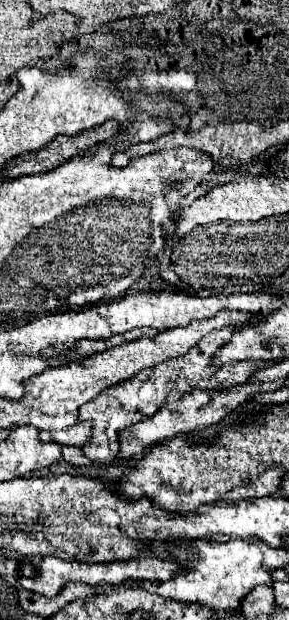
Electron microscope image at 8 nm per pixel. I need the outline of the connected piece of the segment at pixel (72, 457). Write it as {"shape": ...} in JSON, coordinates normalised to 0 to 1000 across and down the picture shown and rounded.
{"shape":[[[225,719],[225,723],[211,726],[211,732],[218,732],[218,742],[232,742],[232,745],[246,745],[246,748],[260,748],[260,752],[308,752],[308,748],[315,748],[315,742],[287,732],[280,723]]]}

